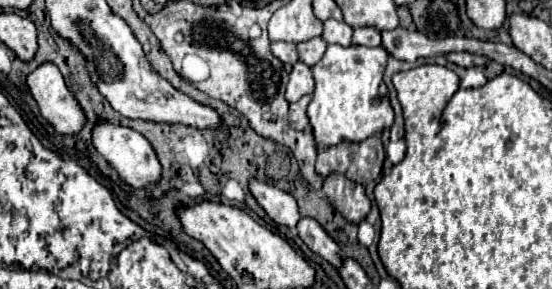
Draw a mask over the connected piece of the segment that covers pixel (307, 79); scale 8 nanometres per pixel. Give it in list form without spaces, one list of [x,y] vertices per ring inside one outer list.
[[[295,62],[293,70],[289,74],[289,84],[287,84],[287,102],[297,102],[305,94],[313,94],[313,74],[311,68],[303,62]]]

